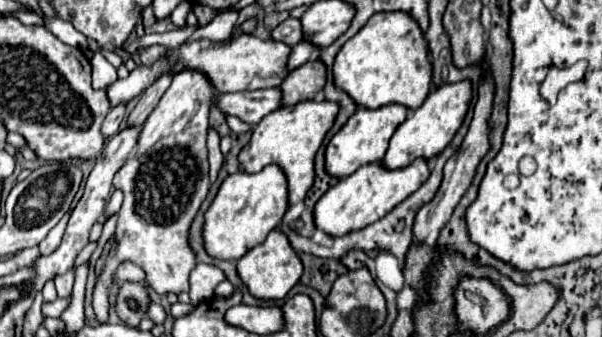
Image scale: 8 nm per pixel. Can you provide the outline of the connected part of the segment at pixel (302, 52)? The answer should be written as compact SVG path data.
M301 40L299 44L295 44L295 46L293 46L293 52L291 52L291 56L289 56L289 68L295 70L295 68L299 68L301 64L305 64L315 50L317 50L317 46L315 46L315 44L309 44L309 40Z

